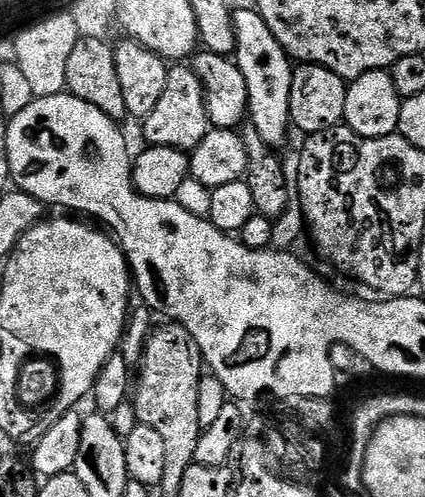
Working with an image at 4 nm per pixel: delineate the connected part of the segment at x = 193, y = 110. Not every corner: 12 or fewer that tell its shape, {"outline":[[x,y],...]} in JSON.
{"outline":[[191,64],[169,68],[148,145],[191,151],[210,126]]}

